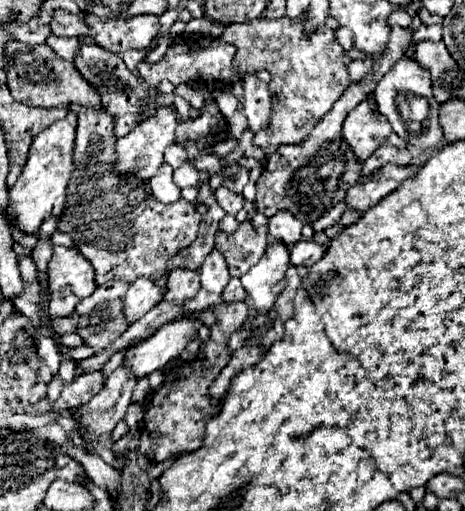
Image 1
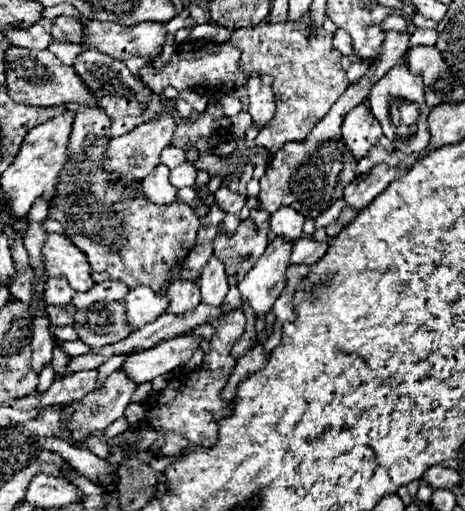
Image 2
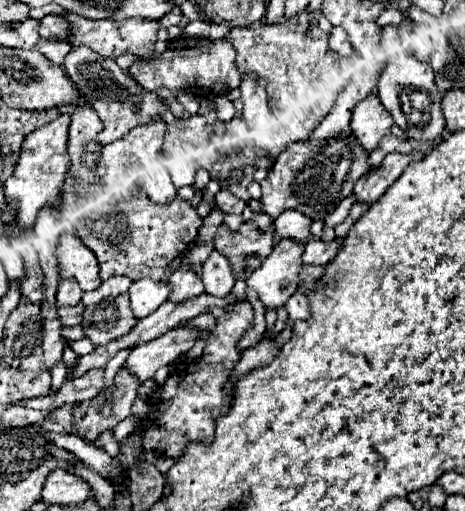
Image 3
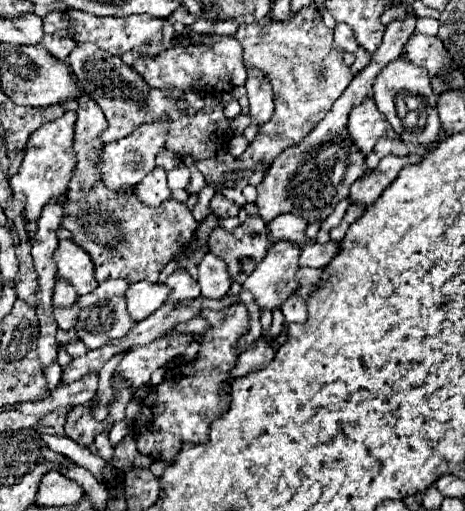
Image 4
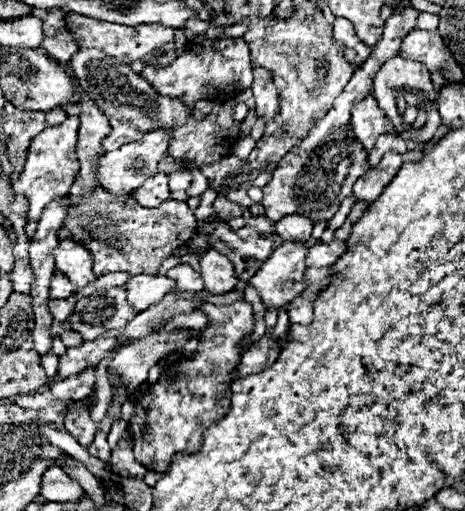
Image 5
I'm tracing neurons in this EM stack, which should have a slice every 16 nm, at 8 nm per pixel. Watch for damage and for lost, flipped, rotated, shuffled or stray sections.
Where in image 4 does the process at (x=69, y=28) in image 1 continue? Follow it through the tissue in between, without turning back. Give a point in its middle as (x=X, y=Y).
(x=55, y=21)

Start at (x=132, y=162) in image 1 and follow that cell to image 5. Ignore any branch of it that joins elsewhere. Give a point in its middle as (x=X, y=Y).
(x=124, y=171)

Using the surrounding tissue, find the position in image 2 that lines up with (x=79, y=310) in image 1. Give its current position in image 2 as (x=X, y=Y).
(x=76, y=304)

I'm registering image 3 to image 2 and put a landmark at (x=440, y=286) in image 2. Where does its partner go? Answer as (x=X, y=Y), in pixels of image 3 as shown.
(x=440, y=281)

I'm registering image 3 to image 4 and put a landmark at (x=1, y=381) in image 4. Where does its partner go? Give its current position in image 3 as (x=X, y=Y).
(x=6, y=378)

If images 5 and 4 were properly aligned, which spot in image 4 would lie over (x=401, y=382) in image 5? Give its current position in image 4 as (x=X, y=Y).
(x=402, y=379)

